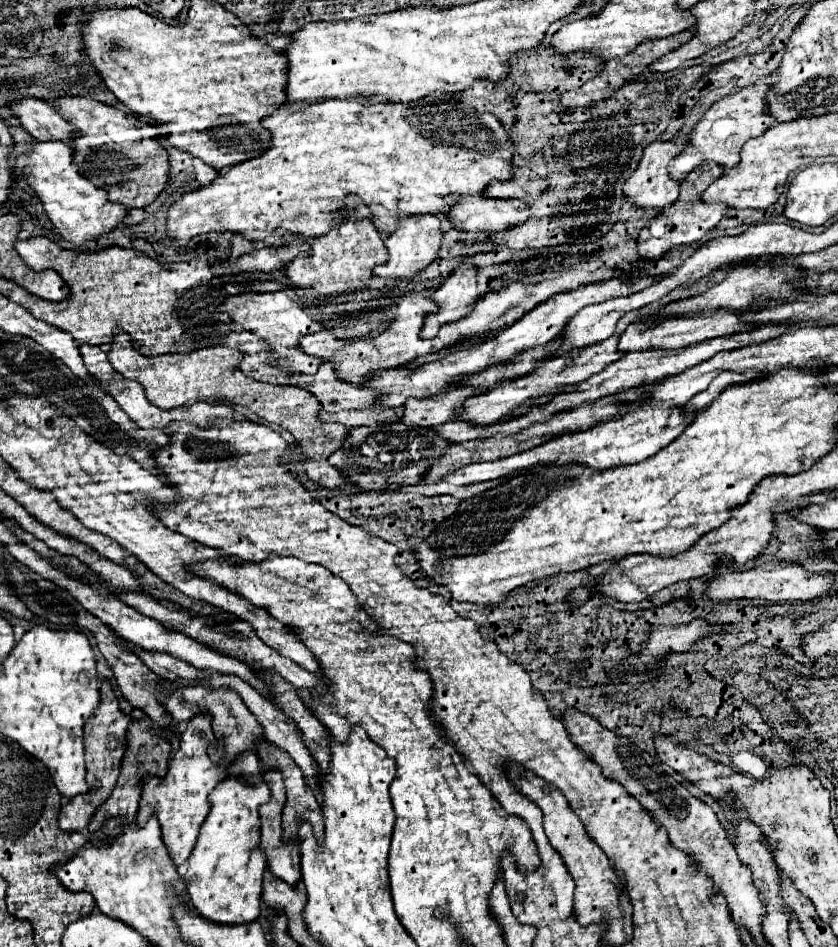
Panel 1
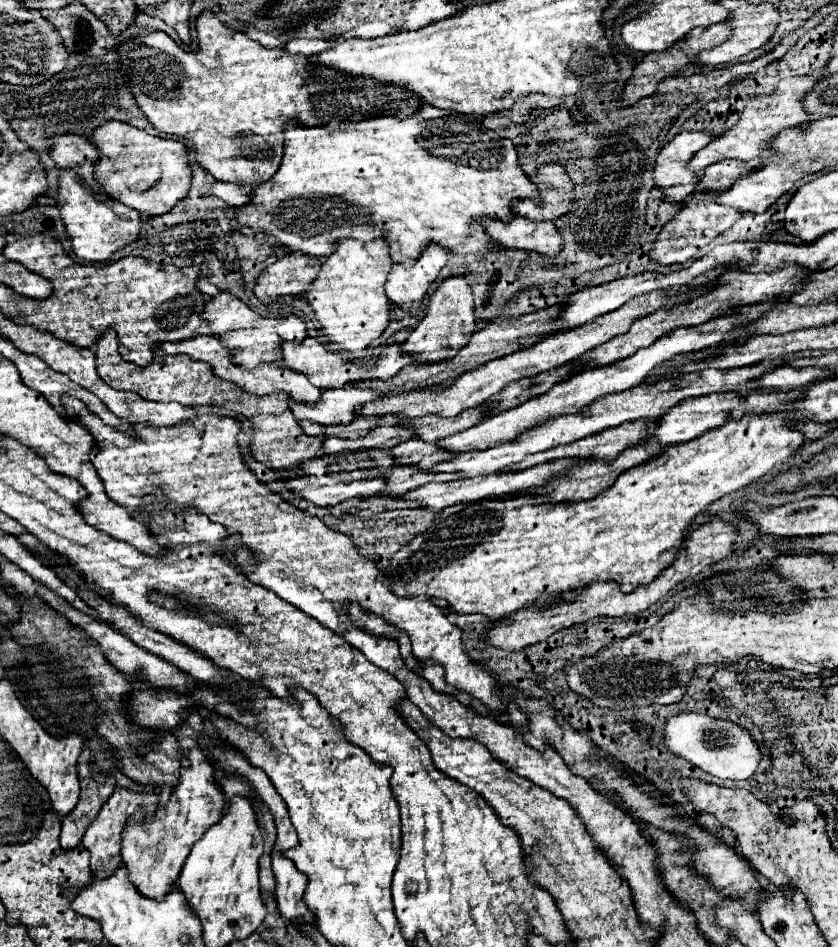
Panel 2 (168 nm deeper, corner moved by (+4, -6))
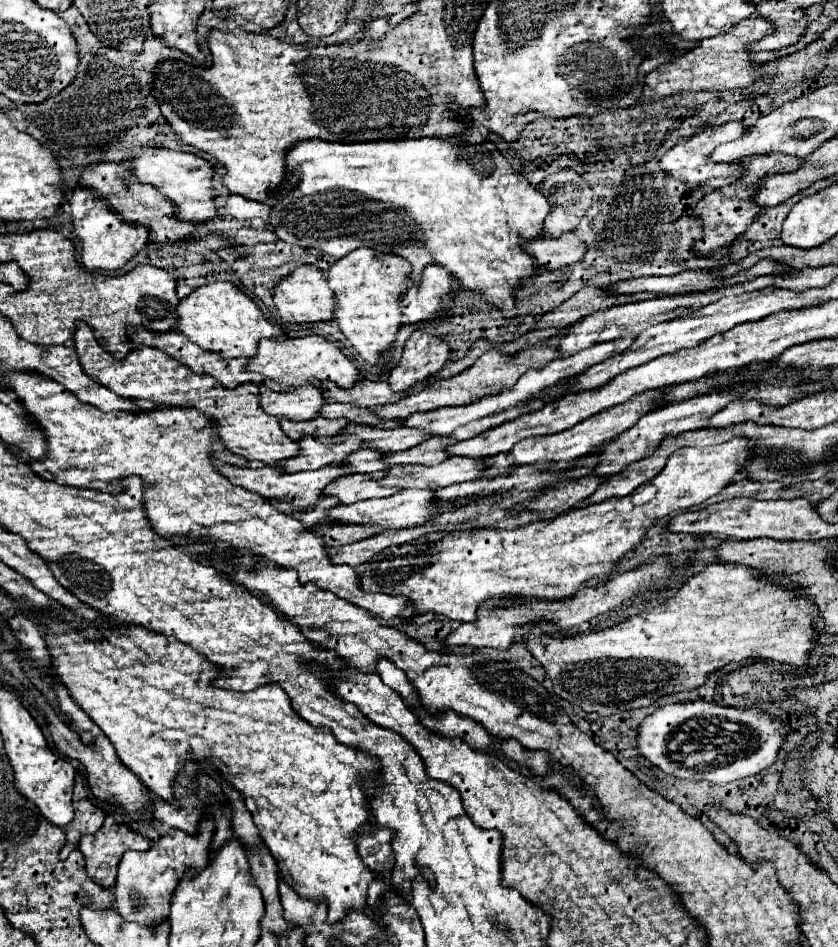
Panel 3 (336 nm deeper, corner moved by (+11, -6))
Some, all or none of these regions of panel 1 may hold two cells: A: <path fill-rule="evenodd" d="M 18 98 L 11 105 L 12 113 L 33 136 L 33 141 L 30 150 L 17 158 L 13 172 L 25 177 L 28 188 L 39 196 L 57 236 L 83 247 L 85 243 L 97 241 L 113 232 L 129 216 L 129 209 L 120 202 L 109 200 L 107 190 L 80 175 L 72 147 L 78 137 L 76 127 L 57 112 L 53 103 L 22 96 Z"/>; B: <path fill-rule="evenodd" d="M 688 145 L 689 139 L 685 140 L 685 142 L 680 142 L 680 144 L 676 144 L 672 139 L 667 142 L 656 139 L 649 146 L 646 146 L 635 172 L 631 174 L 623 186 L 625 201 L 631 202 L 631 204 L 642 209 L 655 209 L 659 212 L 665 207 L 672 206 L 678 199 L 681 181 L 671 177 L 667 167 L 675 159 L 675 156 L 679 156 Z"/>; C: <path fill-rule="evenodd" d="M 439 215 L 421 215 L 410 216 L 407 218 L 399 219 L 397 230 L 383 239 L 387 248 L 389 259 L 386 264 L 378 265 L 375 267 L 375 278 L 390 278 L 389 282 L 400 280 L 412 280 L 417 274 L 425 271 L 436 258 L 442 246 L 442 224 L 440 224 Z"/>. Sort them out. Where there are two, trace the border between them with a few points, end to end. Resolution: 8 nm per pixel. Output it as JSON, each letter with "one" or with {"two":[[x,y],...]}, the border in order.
{"A":{"two":[[33,139],[44,141],[60,140],[71,146]]},"B":"one","C":"one"}

